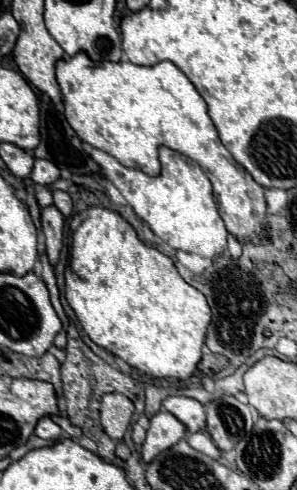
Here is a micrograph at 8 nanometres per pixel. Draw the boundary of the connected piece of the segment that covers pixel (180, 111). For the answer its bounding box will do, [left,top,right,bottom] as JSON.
[57,53,267,241]

